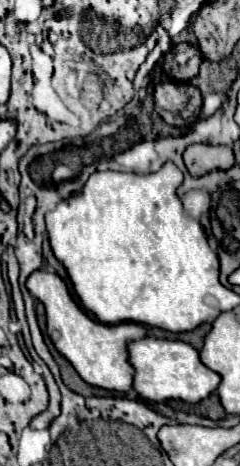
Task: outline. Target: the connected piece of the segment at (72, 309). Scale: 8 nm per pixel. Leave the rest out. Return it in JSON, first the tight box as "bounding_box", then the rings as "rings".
{"bounding_box":[27,270,147,392],"rings":[[[49,270],[33,272],[27,280],[29,292],[39,298],[47,312],[47,334],[53,342],[53,346],[63,354],[71,366],[77,370],[77,374],[91,386],[99,386],[113,392],[129,392],[133,384],[133,366],[129,364],[129,352],[127,344],[139,338],[147,336],[147,328],[143,324],[135,322],[123,322],[123,324],[101,324],[93,318],[89,318],[71,298],[67,284]]]}

